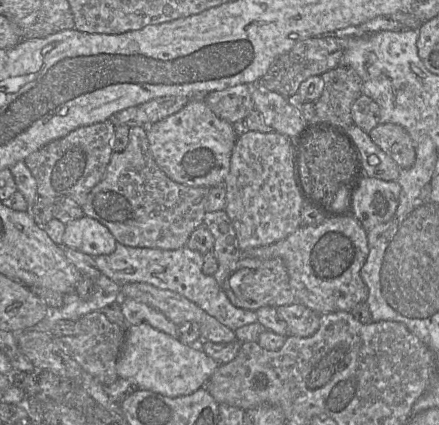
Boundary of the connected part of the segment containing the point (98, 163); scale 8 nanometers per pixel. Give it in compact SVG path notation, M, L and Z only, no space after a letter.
M111 120L79 127L33 152L23 161L37 184L38 196L56 204L71 199L83 205L91 189L103 178L113 154L115 125Z

